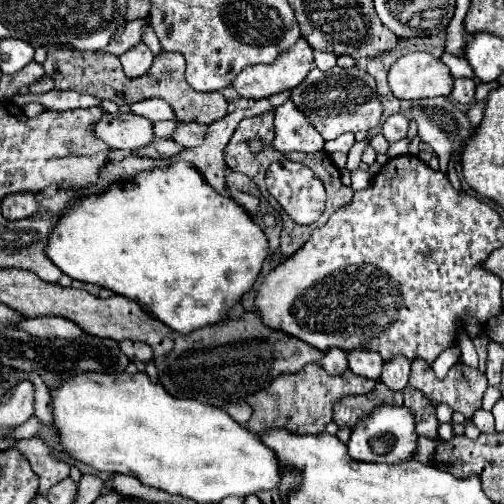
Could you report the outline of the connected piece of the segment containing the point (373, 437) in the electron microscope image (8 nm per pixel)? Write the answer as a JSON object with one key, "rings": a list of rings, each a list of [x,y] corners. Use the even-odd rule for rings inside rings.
{"rings":[[[377,406],[377,410],[371,410],[371,414],[365,414],[359,424],[351,428],[351,438],[347,442],[349,456],[359,462],[375,462],[375,464],[399,464],[399,462],[409,462],[417,454],[417,432],[415,432],[415,416],[407,406]],[[383,434],[393,434],[395,442],[391,450],[379,452],[377,442]]]}

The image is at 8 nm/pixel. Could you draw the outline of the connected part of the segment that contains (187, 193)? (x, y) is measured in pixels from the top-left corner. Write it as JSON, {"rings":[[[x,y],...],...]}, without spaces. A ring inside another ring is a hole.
{"rings":[[[187,162],[143,170],[125,182],[113,182],[103,194],[71,202],[53,226],[45,256],[69,278],[91,282],[139,302],[171,330],[189,334],[227,318],[227,310],[257,280],[267,258],[267,238],[233,198],[217,194]]]}

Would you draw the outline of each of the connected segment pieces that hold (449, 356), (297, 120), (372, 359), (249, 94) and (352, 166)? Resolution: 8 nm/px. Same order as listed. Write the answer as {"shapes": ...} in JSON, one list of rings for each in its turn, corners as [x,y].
{"shapes":[[[[449,346],[447,350],[443,350],[443,354],[439,354],[439,358],[433,362],[433,370],[437,374],[437,378],[445,378],[449,368],[459,360],[461,352],[459,352],[459,346]]],[[[287,100],[275,108],[275,140],[273,148],[279,152],[319,152],[323,150],[323,136],[307,122],[307,116],[295,110],[295,104]]],[[[349,350],[347,362],[349,362],[349,370],[357,376],[365,376],[373,380],[381,376],[383,358],[379,358],[379,354],[375,354],[373,350]]],[[[299,38],[295,42],[295,46],[291,46],[289,50],[285,50],[273,64],[255,64],[255,66],[247,66],[233,82],[233,88],[237,90],[239,96],[243,98],[251,98],[251,100],[261,100],[261,98],[269,98],[273,94],[285,92],[295,88],[299,82],[303,82],[303,78],[309,74],[313,66],[313,50],[311,46],[307,46],[307,40]]],[[[365,139],[362,141],[356,141],[350,152],[347,155],[347,163],[345,168],[348,171],[357,170],[360,165],[360,157],[363,153],[363,150],[366,146],[369,145],[369,139]]]]}

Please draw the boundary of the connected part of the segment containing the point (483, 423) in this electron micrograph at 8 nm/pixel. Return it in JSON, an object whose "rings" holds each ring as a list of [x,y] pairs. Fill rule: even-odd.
{"rings":[[[477,410],[477,412],[473,414],[473,424],[475,424],[483,434],[495,432],[495,428],[493,428],[493,414],[487,412],[487,410]]]}

